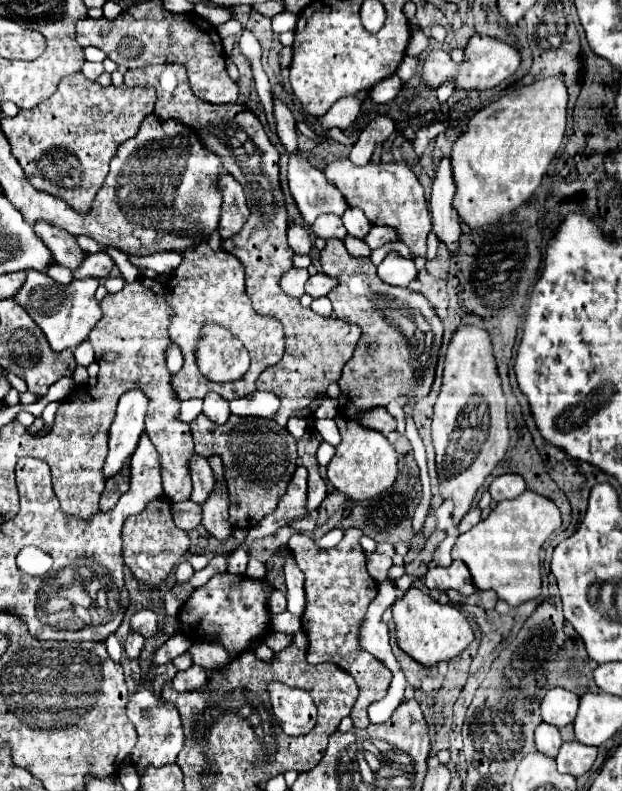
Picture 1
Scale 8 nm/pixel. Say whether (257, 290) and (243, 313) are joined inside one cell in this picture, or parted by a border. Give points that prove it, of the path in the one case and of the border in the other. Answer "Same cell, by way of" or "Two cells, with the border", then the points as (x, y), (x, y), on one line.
Two cells, with the border (236, 257), (240, 259), (244, 266), (246, 293), (252, 302), (254, 311), (260, 315), (275, 317), (283, 325)

